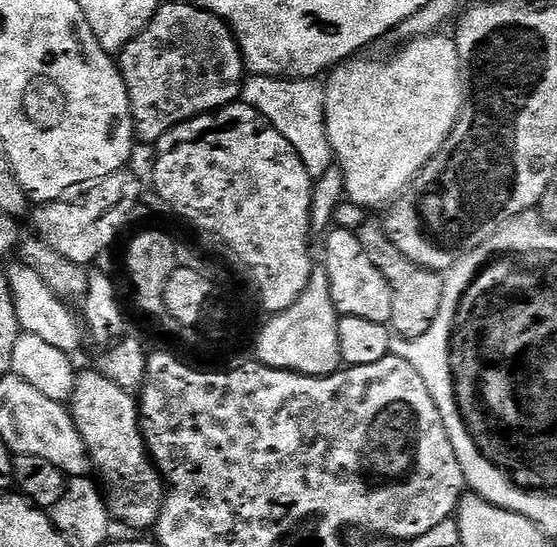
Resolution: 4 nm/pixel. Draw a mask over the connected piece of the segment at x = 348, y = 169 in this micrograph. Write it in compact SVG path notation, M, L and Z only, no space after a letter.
M435 34L432 36L422 36L419 40L412 40L401 45L402 48L399 50L395 56L390 56L387 60L358 60L362 58L354 58L349 62L343 62L338 65L337 68L333 69L329 73L328 79L325 81L326 87L326 124L327 124L327 140L330 143L331 150L333 152L333 159L336 161L337 167L342 169L342 187L344 189L345 195L348 197L349 203L359 204L360 207L364 210L370 210L370 208L378 208L381 209L383 206L389 205L391 202L398 199L399 196L402 195L403 192L406 191L407 188L410 187L410 184L422 173L422 168L424 165L431 160L432 157L444 146L444 142L450 137L452 134L452 130L456 126L456 122L458 121L458 115L462 113L462 105L464 103L464 81L462 79L462 63L460 62L460 58L458 57L458 49L454 47L454 41L448 35L442 36L443 34Z

